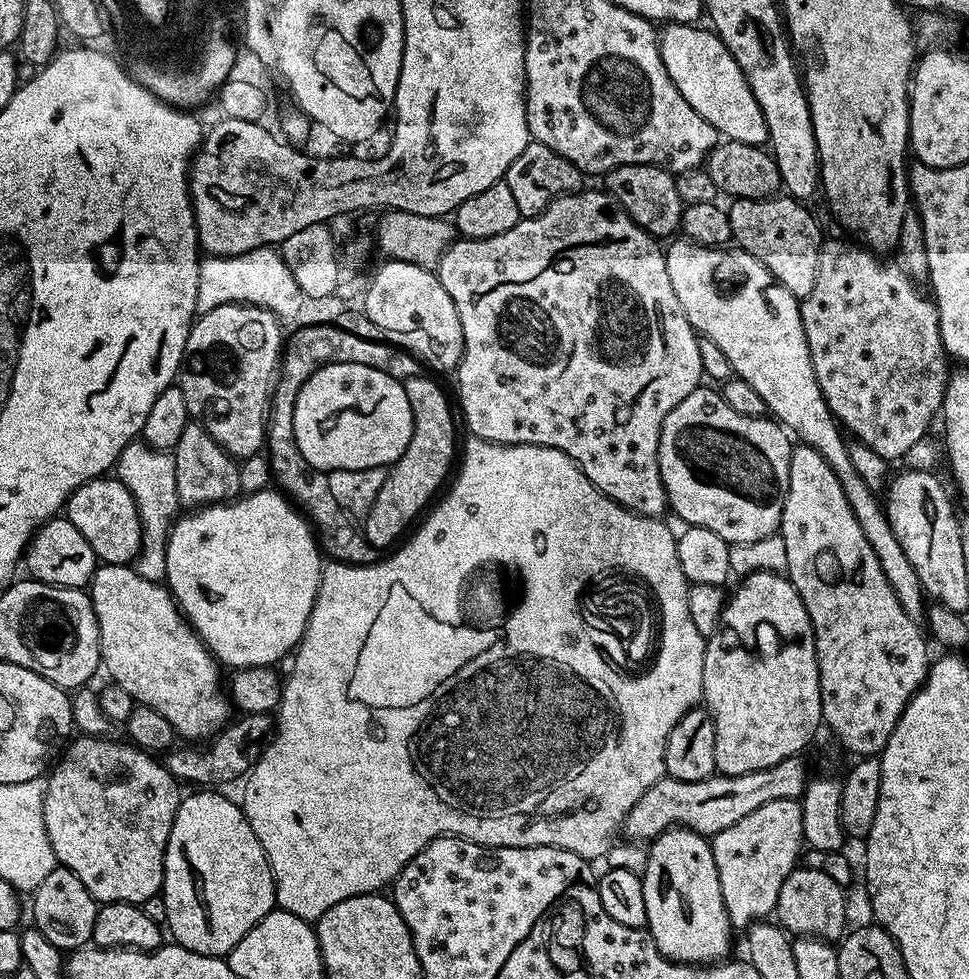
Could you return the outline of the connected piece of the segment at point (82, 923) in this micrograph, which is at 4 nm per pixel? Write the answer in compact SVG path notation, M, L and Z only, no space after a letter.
M57 866L54 870L50 870L42 886L38 886L38 890L31 893L30 900L32 900L32 916L36 919L33 920L34 926L54 947L61 950L75 950L85 947L91 941L98 902L92 897L90 890L82 886L78 874L74 874L69 868Z

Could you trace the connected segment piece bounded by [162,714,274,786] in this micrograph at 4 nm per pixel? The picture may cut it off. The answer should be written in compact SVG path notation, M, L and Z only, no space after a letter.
M269 714L241 715L236 719L221 728L207 741L206 746L173 747L162 760L169 774L177 782L192 784L188 786L224 786L220 784L230 783L235 776L247 777L274 731L274 720Z

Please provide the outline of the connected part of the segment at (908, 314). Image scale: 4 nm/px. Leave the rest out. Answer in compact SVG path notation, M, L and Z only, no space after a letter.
M825 239L820 245L818 274L814 282L814 290L810 290L810 294L800 300L800 317L806 334L806 346L810 350L810 362L814 366L814 378L818 378L818 386L822 390L833 416L849 433L851 433L850 431L853 432L851 435L855 439L860 440L870 450L874 450L874 454L880 455L889 462L895 462L895 460L899 461L903 458L910 446L929 435L928 427L931 426L932 419L935 416L937 419L938 413L943 409L944 395L950 375L950 367L948 368L950 357L942 342L936 301L932 299L931 295L927 291L919 292L916 289L919 288L917 281L913 280L908 275L908 271L895 259L877 258L869 249L853 242L851 239L848 240Z

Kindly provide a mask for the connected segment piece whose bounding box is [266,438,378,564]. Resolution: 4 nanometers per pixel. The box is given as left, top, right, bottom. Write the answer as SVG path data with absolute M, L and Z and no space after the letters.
M269 439L266 444L266 455L272 464L272 478L279 491L287 496L297 509L310 521L314 535L325 557L342 564L375 564L378 550L364 537L357 521L338 506L337 499L330 494L330 482L327 475L317 472L302 458L291 439Z

